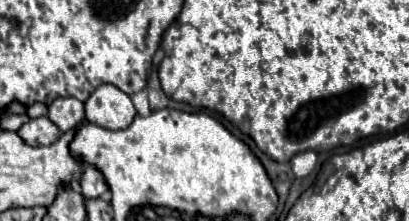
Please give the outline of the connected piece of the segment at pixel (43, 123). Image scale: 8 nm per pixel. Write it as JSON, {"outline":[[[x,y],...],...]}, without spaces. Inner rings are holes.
{"outline":[[[39,117],[39,119],[31,119],[27,123],[23,123],[17,129],[17,135],[31,147],[39,147],[39,145],[51,145],[57,141],[59,137],[59,129],[47,119],[47,117]]]}

